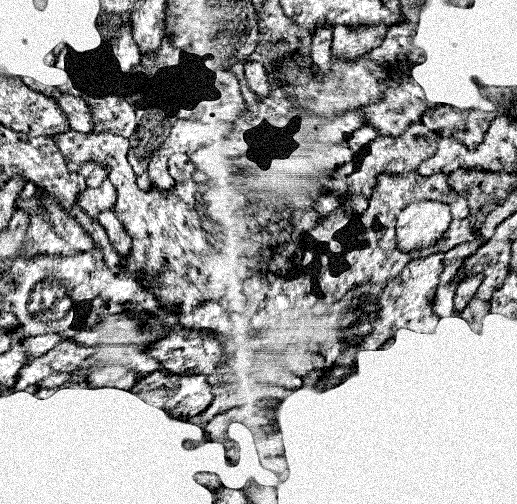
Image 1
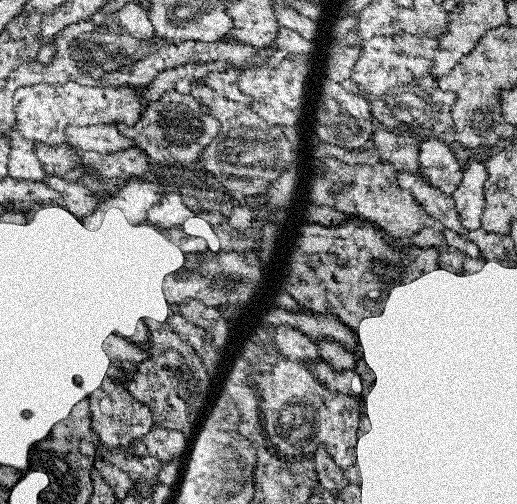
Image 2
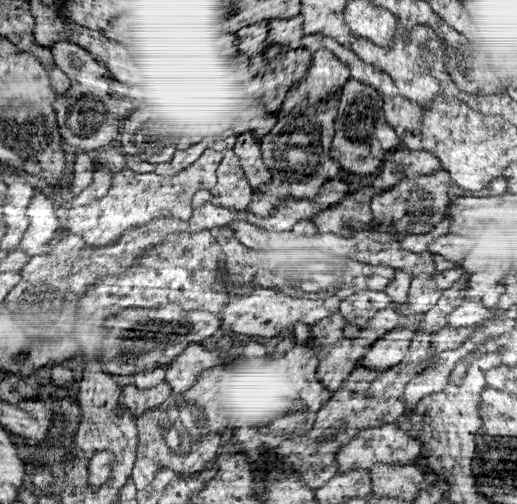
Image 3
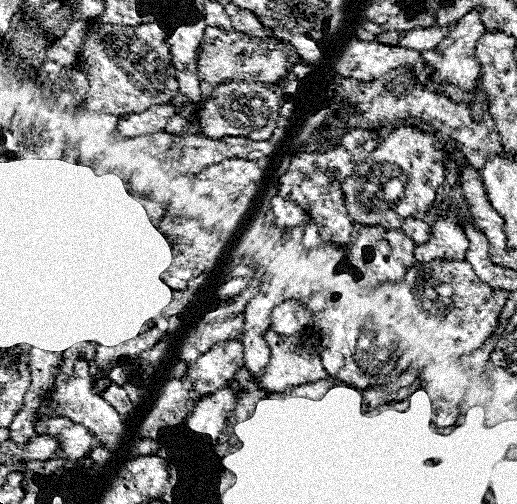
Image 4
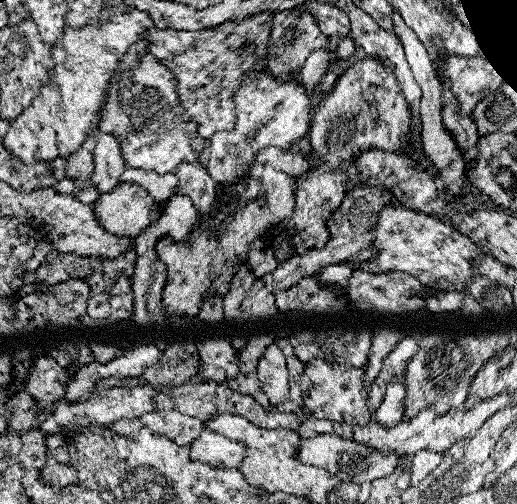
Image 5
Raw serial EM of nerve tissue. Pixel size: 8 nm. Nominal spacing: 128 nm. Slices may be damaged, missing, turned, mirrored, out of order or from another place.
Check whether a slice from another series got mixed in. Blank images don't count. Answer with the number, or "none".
none

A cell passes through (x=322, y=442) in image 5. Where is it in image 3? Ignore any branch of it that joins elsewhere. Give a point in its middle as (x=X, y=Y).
(x=233, y=4)

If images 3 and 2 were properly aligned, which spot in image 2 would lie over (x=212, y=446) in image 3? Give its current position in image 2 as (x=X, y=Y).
(x=267, y=446)

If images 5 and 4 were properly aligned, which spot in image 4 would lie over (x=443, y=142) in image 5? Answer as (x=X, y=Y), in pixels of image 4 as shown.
(x=396, y=68)

